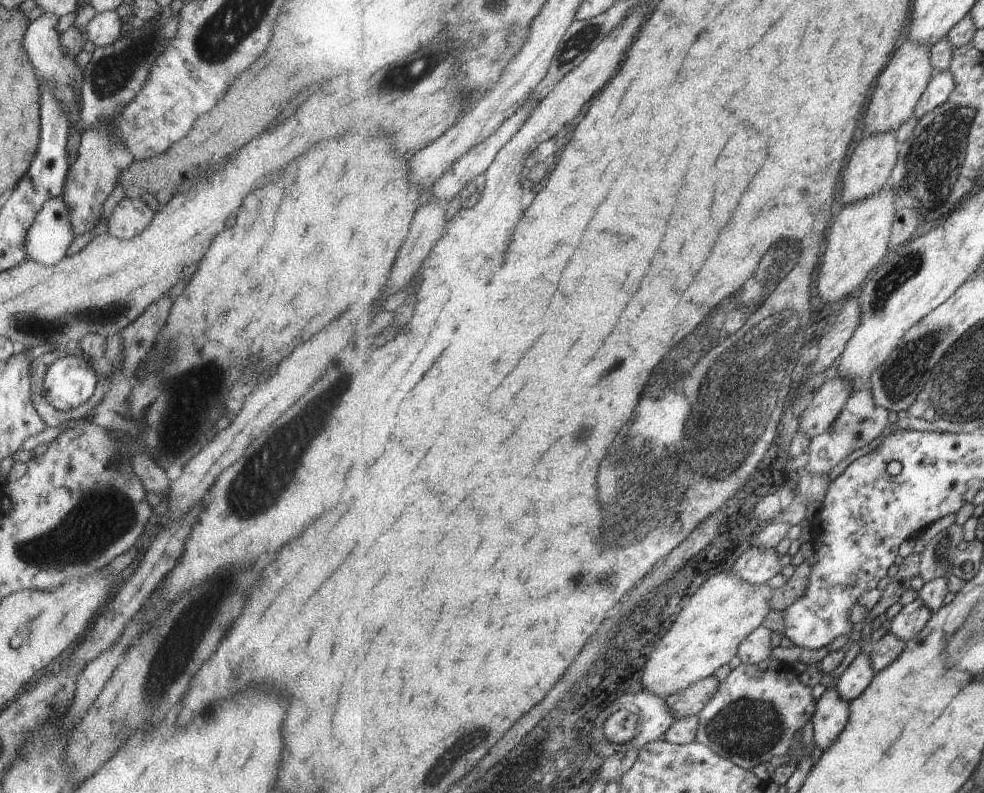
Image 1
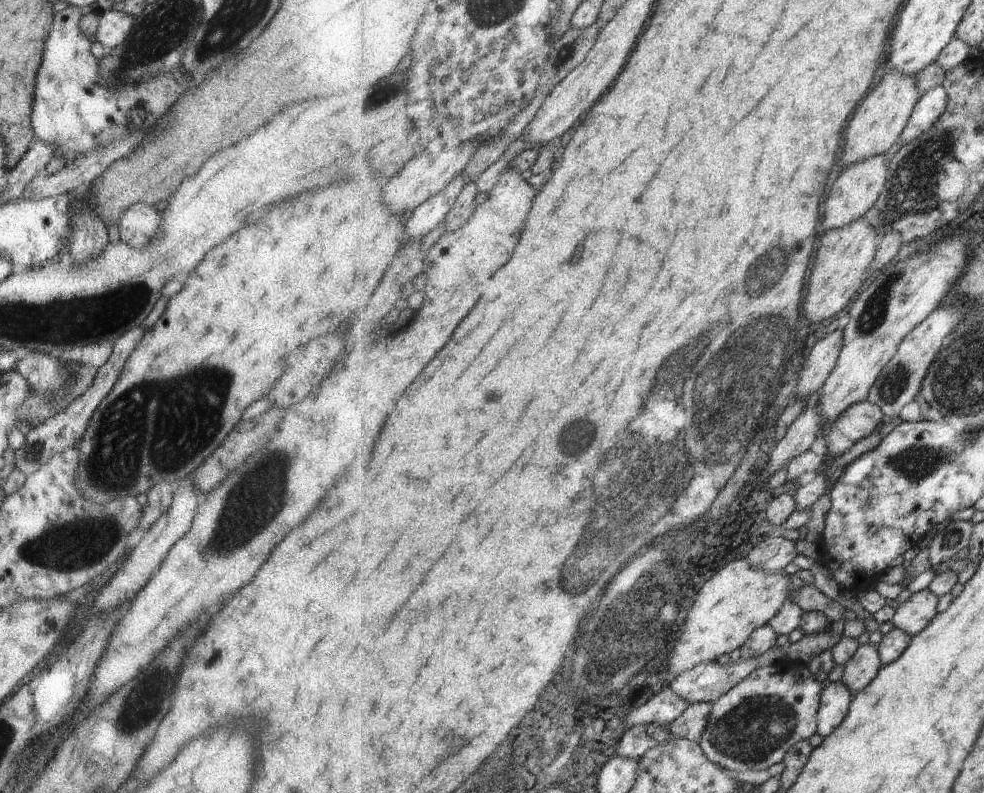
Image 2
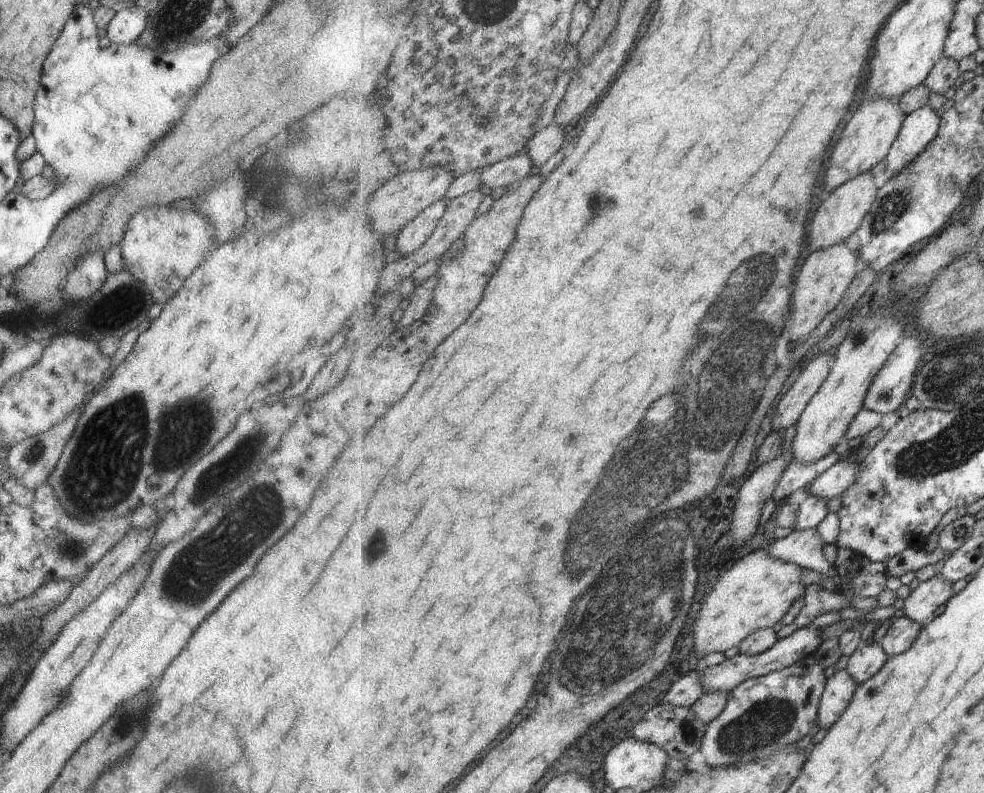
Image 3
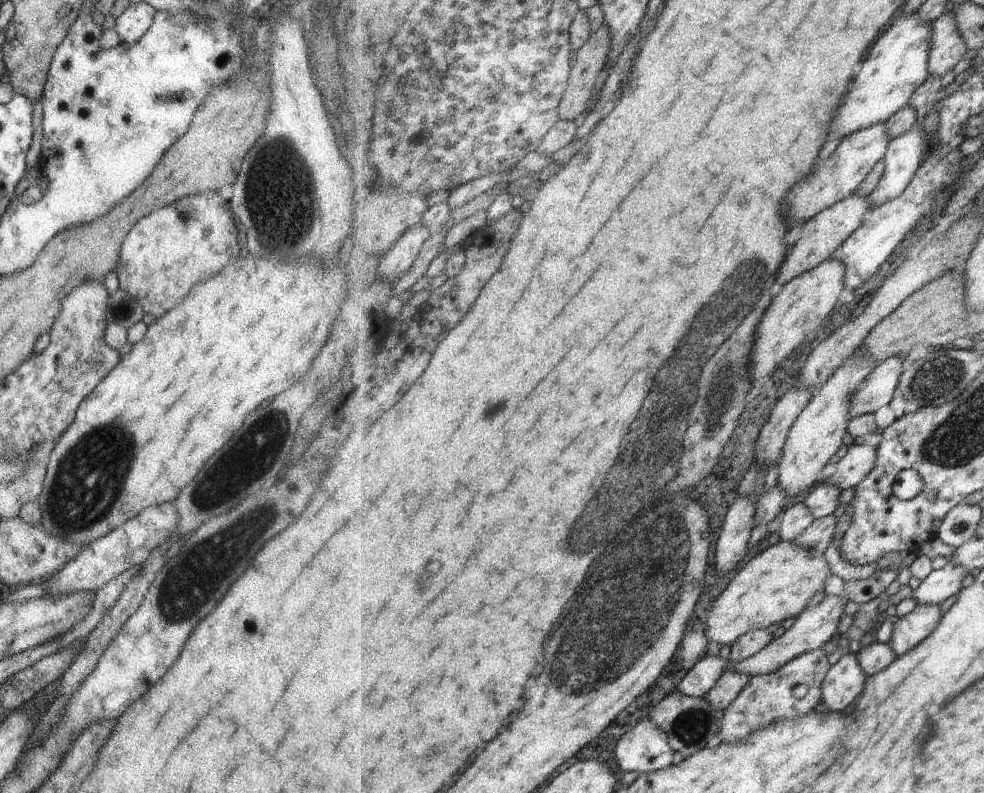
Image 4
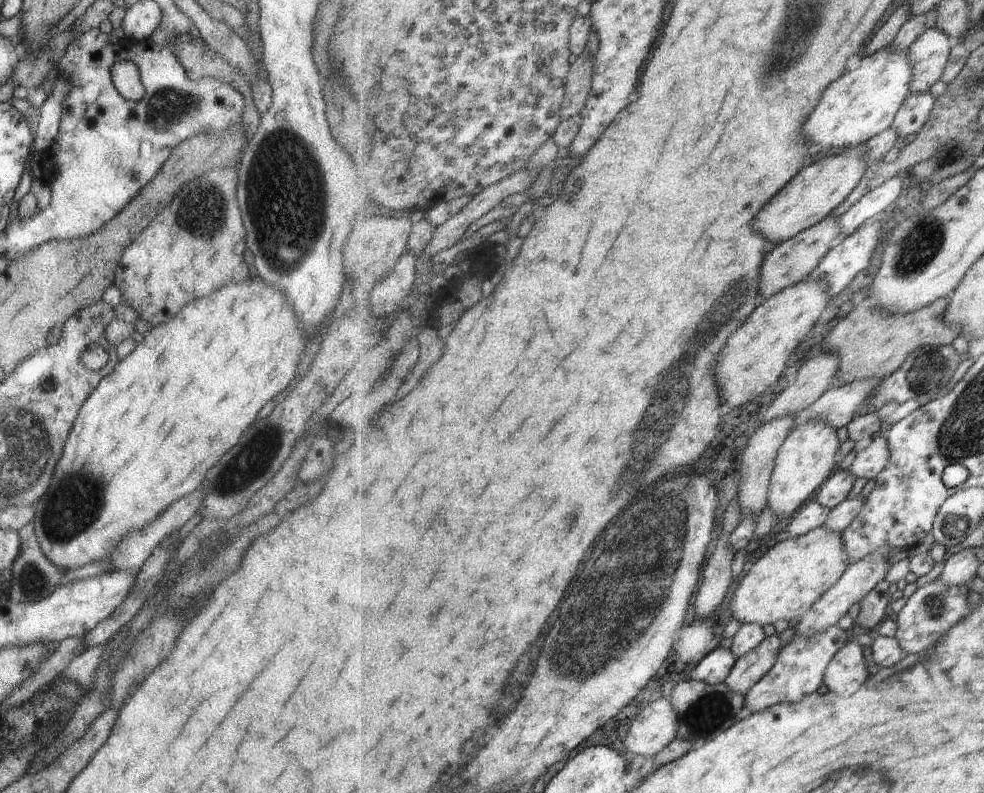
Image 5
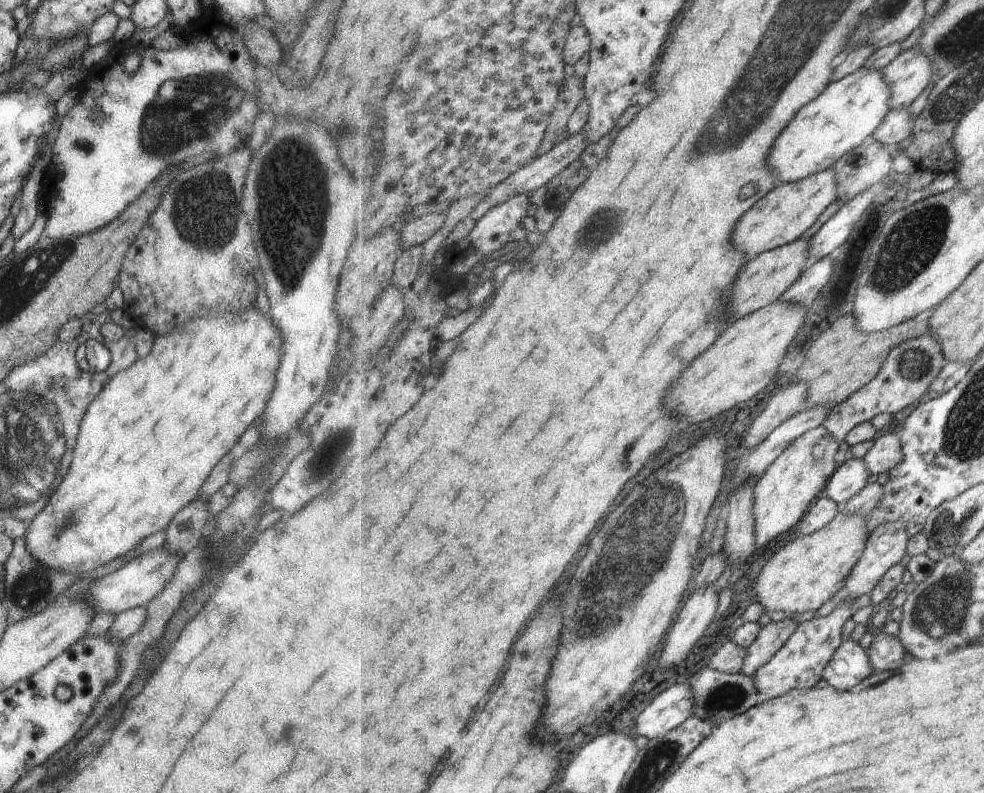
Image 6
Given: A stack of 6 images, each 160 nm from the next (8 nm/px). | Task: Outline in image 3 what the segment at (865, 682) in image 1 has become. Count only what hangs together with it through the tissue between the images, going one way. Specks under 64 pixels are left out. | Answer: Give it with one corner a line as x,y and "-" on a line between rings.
867,644
850,656
847,670
860,685
877,675
886,666
889,659
890,656
881,644

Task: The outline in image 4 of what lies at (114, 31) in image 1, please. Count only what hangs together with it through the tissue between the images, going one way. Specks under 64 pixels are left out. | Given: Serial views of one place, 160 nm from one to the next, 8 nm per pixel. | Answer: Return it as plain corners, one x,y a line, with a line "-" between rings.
145,1
131,3
115,19
114,30
119,40
127,44
139,40
151,24
156,10

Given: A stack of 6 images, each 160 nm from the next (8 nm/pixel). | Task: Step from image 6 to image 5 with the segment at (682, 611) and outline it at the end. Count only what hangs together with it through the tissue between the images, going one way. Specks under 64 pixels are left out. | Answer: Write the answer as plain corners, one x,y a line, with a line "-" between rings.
722,532
709,558
707,568
703,569
703,580
695,601
696,614
702,619
707,619
707,616
713,616
717,612
735,580
731,570
735,551
729,544
729,537
730,535

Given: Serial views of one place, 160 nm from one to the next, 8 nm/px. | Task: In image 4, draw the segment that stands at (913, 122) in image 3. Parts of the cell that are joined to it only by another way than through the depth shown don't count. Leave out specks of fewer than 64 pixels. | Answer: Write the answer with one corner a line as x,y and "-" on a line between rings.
917,122
905,136
891,140
878,185
868,196
871,207
883,206
901,196
929,155
931,144
924,122

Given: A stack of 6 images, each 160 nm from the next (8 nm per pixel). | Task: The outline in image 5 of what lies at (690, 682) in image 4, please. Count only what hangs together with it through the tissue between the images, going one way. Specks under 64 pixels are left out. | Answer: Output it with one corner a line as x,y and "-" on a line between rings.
719,646
695,666
690,678
705,681
712,685
725,683
737,662
738,659
731,649

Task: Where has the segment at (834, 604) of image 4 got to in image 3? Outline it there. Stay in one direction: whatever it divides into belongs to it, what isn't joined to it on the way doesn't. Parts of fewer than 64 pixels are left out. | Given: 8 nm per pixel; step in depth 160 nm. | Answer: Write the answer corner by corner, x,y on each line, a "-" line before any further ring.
804,626
801,629
793,631
790,635
778,639
775,646
772,646
769,650
766,650
761,654
749,656
740,653
718,665
709,667
700,666
698,671
701,670
699,676
702,678
704,692
721,691
730,693
746,680
762,677
771,674
772,672
783,670
792,664
799,663
800,660
814,655
815,652
817,652
817,648
821,646
821,642
824,640
824,630
825,628
813,629

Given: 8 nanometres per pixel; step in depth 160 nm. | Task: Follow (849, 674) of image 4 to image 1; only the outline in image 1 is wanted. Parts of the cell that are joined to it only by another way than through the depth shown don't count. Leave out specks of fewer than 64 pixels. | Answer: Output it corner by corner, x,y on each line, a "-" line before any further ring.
835,687
827,689
817,702
818,711
812,720
815,746
824,753
846,731
850,720
850,702
843,700

